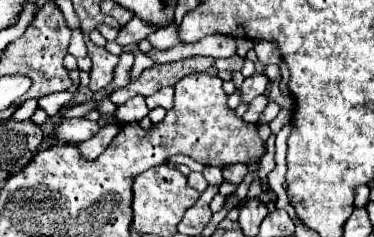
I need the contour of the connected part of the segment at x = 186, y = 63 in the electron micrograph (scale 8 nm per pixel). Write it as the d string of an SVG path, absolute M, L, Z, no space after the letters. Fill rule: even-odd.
M192 57L192 59L184 59L178 63L170 63L170 65L150 67L142 71L142 75L136 81L132 81L128 87L114 91L110 95L110 101L114 105L124 105L134 95L144 95L144 97L154 95L158 89L166 85L176 85L186 75L200 73L200 71L212 71L212 63L214 59L210 57Z

